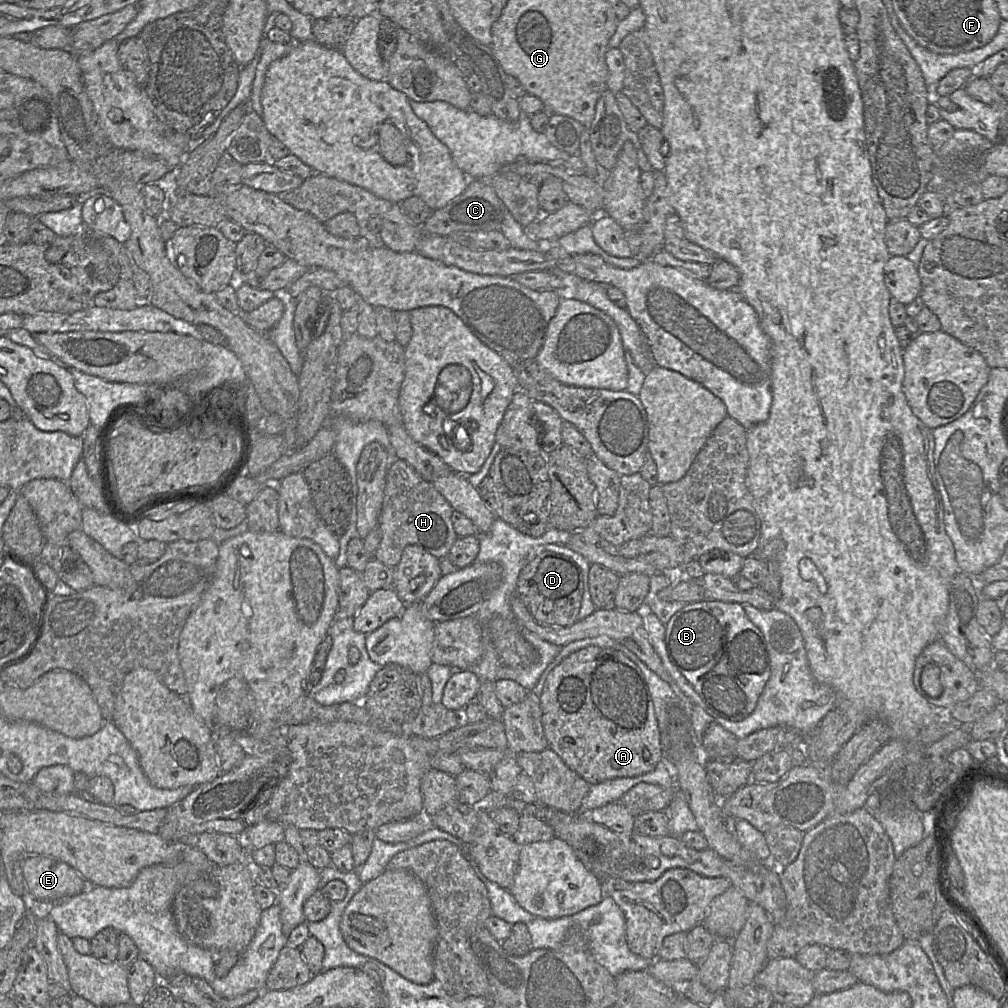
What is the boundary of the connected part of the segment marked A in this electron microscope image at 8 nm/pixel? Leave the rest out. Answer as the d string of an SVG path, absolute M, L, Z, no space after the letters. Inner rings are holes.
M592 645L573 652L549 673L539 698L548 748L590 785L646 774L664 757L645 678L618 650Z

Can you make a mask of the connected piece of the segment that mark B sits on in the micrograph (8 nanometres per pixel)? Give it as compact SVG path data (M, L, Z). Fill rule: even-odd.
M702 600L685 604L677 611L665 625L665 648L669 662L687 679L699 695L702 706L713 717L721 717L730 721L746 718L756 707L758 699L770 677L770 663L766 640L761 631L748 619L742 605L736 602L722 602L716 600Z

